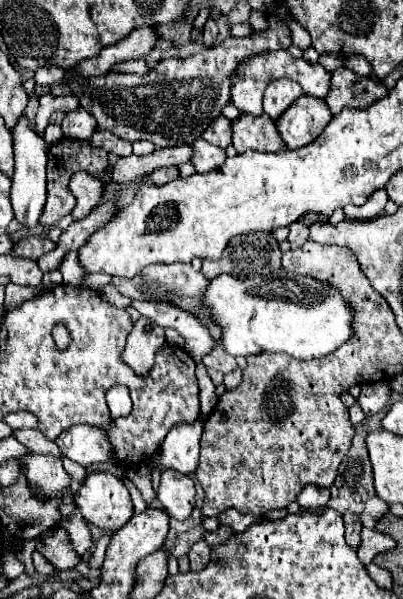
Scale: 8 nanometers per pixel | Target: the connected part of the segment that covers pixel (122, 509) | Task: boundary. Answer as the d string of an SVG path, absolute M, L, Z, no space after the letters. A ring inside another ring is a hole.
M109 472L87 474L75 494L75 504L89 524L109 532L119 530L133 516L127 486Z

